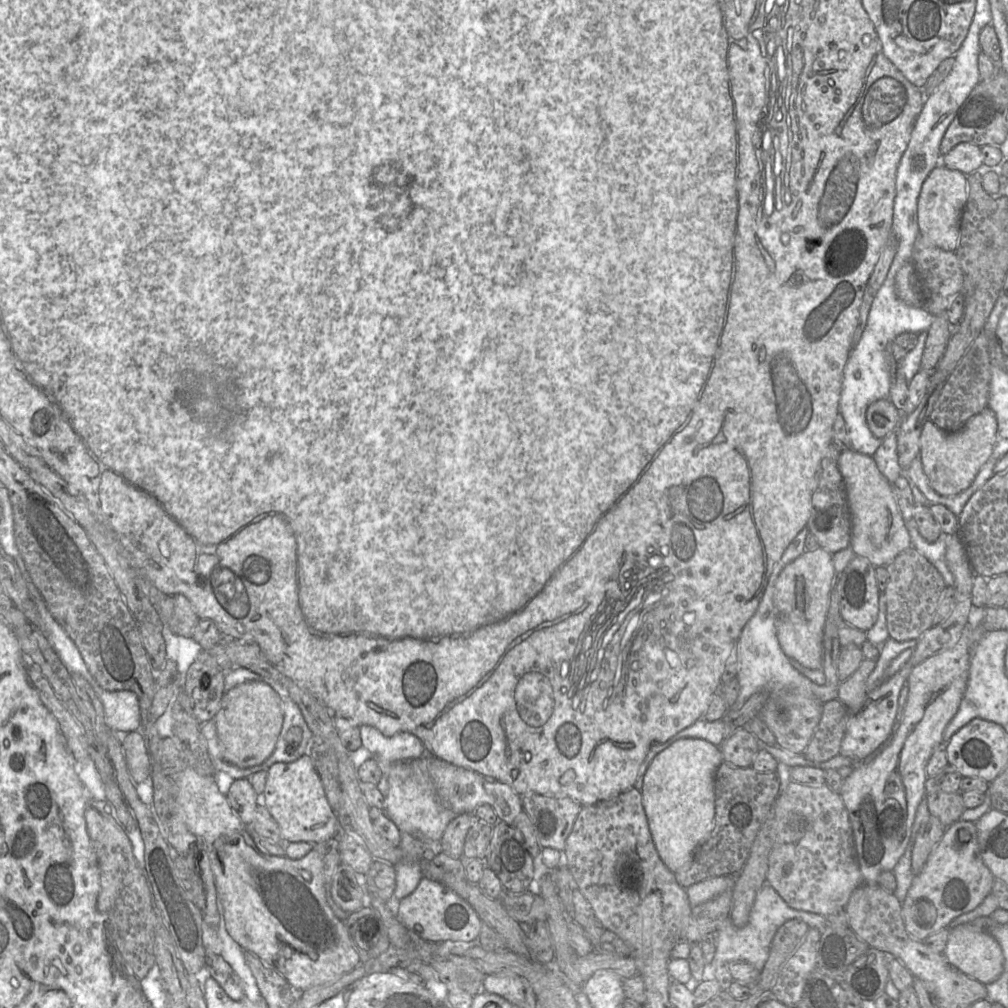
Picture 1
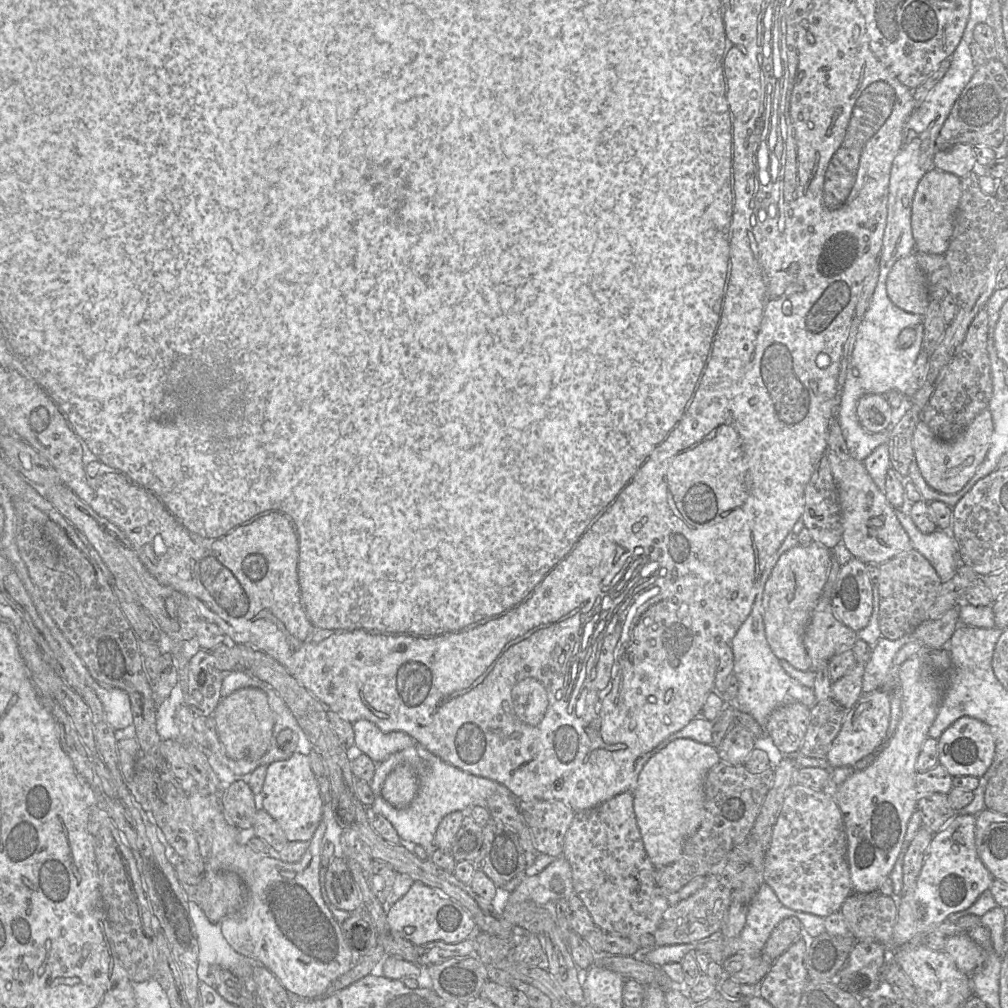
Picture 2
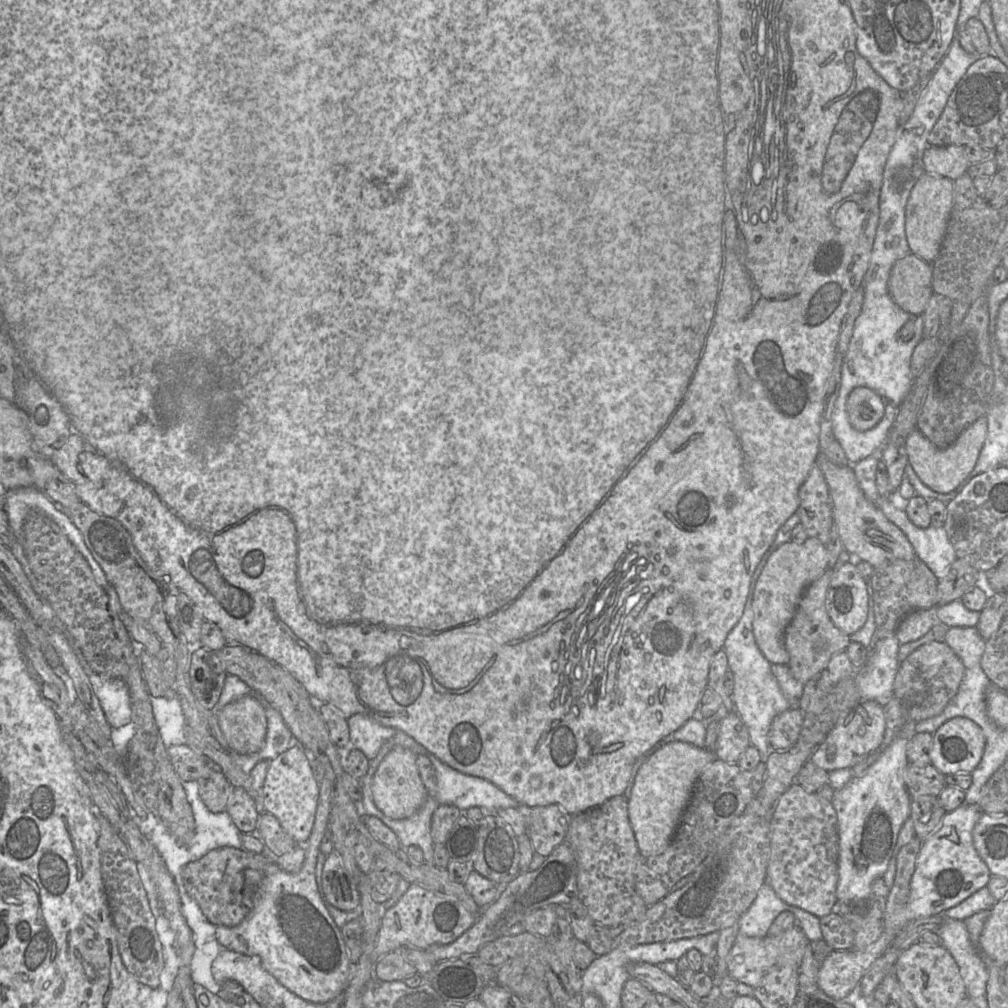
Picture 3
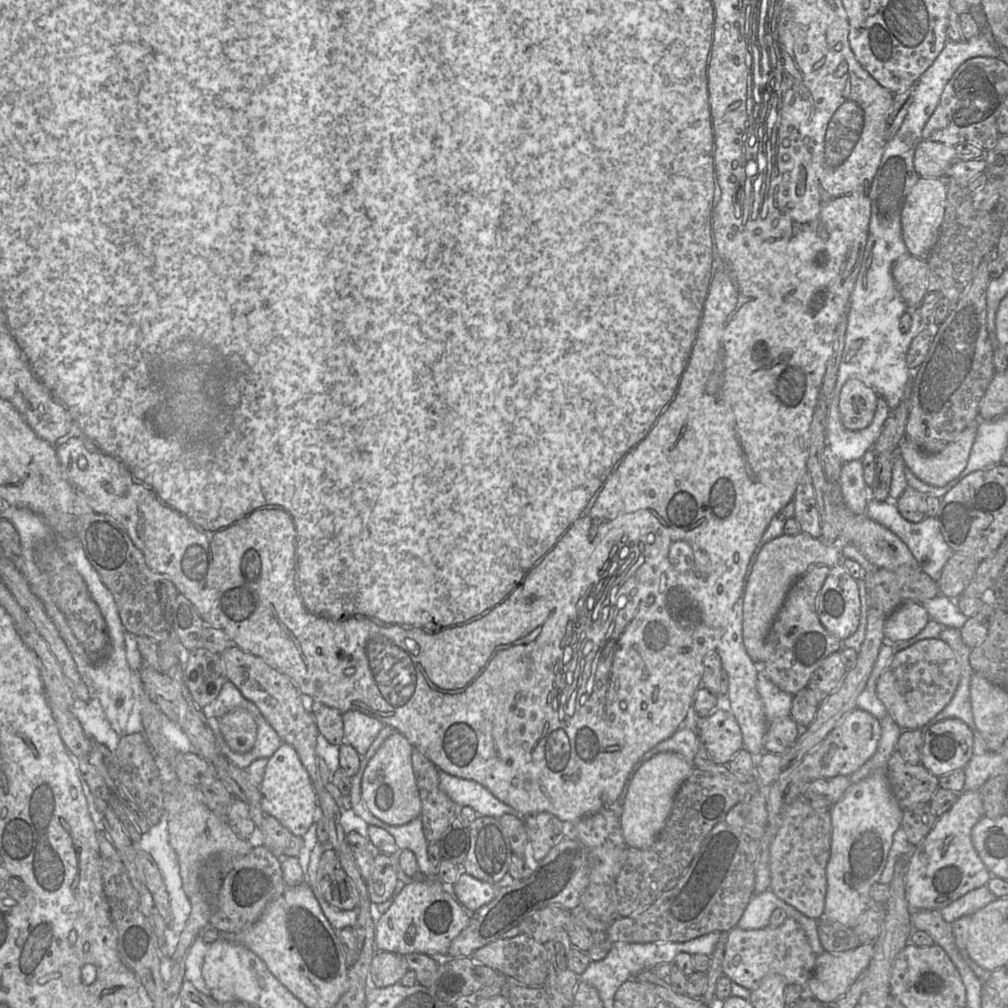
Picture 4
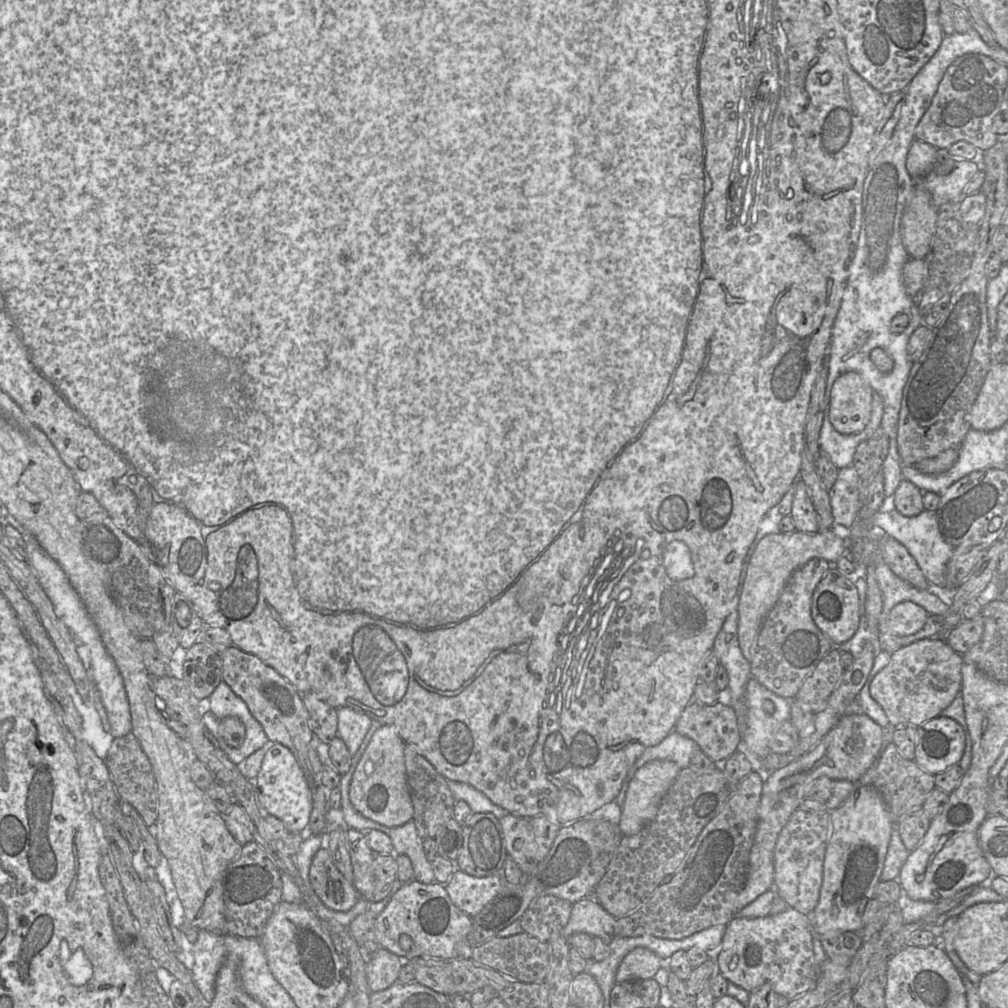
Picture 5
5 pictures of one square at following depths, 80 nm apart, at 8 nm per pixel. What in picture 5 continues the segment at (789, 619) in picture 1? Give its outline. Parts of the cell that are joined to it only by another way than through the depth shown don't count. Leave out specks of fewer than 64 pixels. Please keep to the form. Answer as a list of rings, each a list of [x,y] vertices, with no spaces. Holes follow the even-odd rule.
[[[832,529],[829,531],[818,531],[816,533],[805,533],[793,531],[791,533],[774,533],[763,537],[757,544],[750,559],[746,577],[740,593],[738,602],[738,641],[744,657],[750,662],[754,654],[756,641],[763,621],[774,607],[792,573],[811,559],[820,558],[834,565],[837,560],[846,554],[847,541],[841,531],[848,529]]]

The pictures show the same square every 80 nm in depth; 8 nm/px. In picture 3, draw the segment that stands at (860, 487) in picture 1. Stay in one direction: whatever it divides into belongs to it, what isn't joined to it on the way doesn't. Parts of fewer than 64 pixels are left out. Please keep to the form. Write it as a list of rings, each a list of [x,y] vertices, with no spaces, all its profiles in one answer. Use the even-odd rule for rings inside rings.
[[[819,453],[815,463],[822,468],[829,487],[834,528],[843,547],[856,560],[866,561],[874,568],[895,560],[911,560],[915,550],[904,532],[884,515],[877,504],[868,500],[855,477],[852,465],[836,465],[824,453]]]

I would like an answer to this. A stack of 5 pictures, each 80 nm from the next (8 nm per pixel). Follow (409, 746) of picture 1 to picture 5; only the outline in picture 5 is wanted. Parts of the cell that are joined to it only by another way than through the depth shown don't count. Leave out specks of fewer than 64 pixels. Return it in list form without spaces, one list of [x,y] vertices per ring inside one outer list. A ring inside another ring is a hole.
[[[350,707],[337,709],[337,736],[343,739],[351,756],[355,755],[372,725],[372,718]]]

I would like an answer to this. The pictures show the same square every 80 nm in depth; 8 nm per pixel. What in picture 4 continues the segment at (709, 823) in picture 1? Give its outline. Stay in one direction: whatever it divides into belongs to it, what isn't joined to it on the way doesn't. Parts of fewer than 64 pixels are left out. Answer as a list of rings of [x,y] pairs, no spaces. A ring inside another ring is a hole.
[[[673,752],[658,753],[640,763],[628,787],[621,814],[623,837],[628,847],[648,848],[654,843],[666,824],[677,791],[693,769],[693,764]]]

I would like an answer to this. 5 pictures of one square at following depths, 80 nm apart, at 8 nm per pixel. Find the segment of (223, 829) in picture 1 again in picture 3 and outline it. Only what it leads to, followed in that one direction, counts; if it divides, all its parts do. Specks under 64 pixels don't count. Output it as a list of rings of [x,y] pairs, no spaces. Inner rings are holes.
[[[324,778],[315,822],[304,845],[305,858],[297,873],[282,870],[274,861],[266,866],[259,899],[243,921],[234,927],[219,925],[217,941],[226,949],[257,957],[264,969],[298,997],[325,1003],[344,992],[350,980],[350,960],[339,928],[326,909],[317,888],[315,868],[320,844],[328,829],[333,802],[333,782]]]

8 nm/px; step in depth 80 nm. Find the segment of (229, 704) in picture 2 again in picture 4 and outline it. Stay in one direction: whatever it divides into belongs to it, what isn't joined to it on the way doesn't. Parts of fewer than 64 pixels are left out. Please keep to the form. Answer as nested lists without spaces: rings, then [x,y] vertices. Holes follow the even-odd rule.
[[[243,708],[232,709],[219,718],[221,734],[228,747],[238,753],[250,751],[257,739],[257,725]]]

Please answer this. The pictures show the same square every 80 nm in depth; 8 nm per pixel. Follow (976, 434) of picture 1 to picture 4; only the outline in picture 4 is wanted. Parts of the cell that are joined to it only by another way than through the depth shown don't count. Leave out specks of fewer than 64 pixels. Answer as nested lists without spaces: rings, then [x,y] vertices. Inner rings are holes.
[[[978,424],[967,427],[953,442],[939,453],[927,453],[908,438],[898,446],[898,455],[910,470],[923,482],[942,487],[958,477],[968,463],[976,438]]]

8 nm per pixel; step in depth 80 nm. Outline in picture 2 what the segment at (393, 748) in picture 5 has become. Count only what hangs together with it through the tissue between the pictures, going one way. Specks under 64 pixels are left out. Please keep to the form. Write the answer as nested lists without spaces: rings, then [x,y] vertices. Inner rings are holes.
[[[410,764],[396,766],[387,776],[381,789],[382,797],[396,808],[408,806],[419,790],[419,779]]]

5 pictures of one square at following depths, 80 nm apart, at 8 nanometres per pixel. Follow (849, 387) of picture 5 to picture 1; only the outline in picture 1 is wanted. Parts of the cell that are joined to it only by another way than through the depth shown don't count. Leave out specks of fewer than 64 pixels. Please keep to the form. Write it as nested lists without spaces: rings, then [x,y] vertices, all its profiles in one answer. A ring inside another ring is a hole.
[[[889,399],[871,403],[866,410],[866,422],[871,433],[883,440],[899,425],[902,414]]]

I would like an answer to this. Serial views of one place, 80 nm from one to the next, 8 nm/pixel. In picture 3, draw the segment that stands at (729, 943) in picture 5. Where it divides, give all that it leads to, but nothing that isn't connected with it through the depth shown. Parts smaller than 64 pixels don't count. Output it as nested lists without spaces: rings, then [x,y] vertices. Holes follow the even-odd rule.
[[[798,925],[775,936],[748,937],[739,933],[727,955],[727,975],[756,988],[773,966],[791,966],[799,969],[808,943],[808,938]]]

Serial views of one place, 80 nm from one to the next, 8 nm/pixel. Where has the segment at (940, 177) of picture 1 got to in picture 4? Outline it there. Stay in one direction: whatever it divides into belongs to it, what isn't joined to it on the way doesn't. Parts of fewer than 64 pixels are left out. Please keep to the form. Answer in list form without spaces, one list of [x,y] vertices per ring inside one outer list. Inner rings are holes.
[[[920,178],[911,190],[902,211],[902,236],[908,253],[927,260],[937,239],[943,221],[949,178]]]

